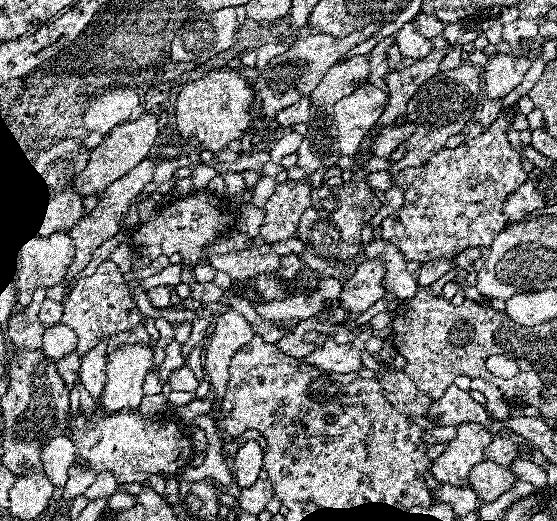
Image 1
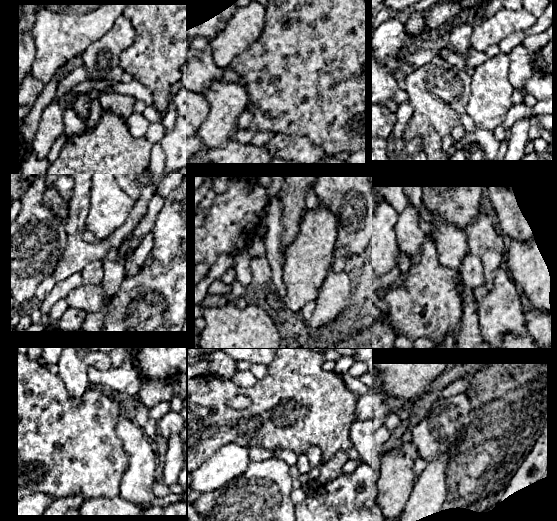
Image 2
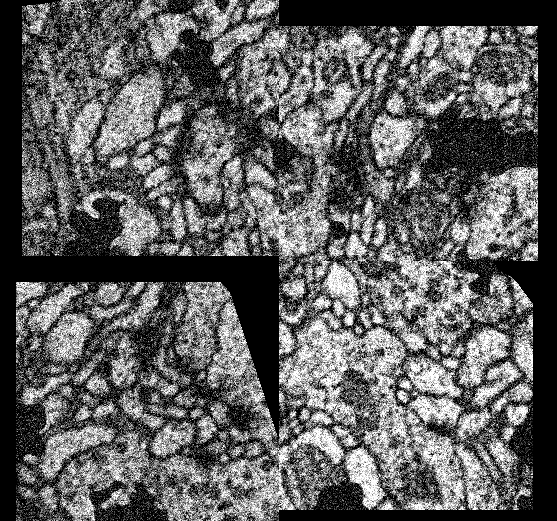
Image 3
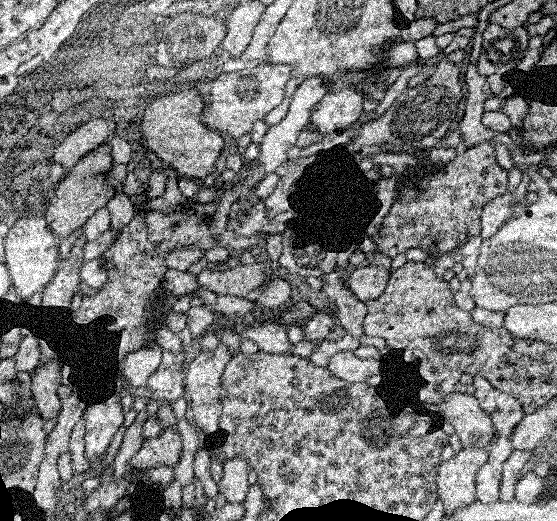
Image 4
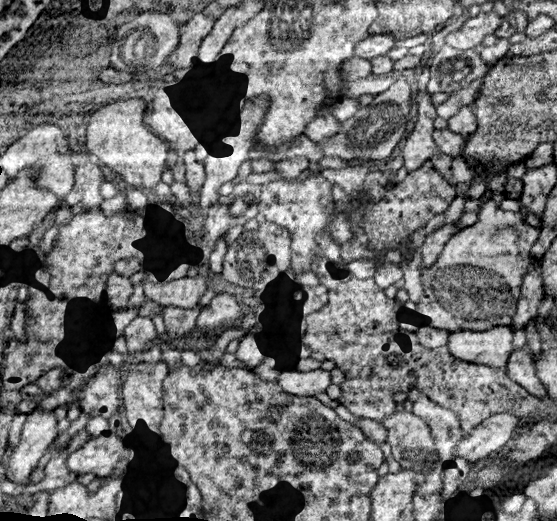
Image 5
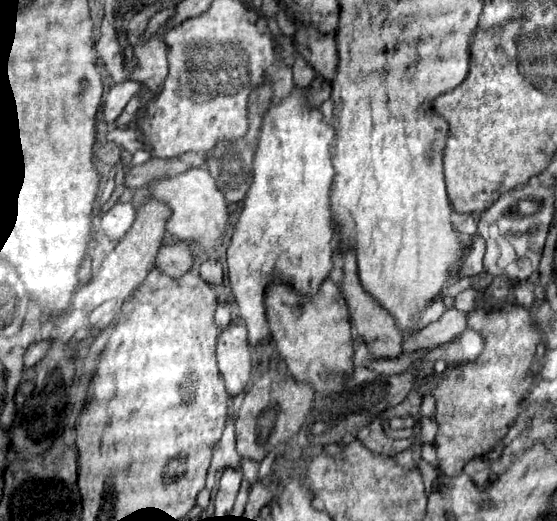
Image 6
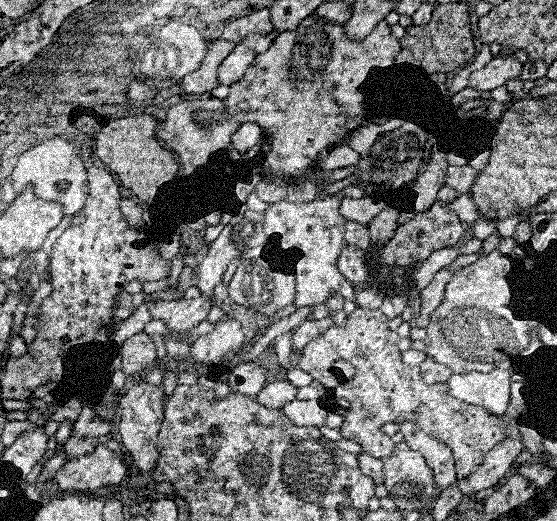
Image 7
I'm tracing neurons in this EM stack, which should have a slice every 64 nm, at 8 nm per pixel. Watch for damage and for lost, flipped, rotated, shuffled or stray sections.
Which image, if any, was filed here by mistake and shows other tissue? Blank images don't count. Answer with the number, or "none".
6

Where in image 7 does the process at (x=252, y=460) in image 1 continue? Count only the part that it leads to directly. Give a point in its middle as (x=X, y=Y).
(x=161, y=515)

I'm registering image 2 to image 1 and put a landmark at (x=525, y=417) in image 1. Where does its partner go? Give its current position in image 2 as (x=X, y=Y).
(x=193, y=363)

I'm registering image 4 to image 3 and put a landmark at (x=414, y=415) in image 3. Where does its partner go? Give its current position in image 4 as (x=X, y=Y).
(x=490, y=388)

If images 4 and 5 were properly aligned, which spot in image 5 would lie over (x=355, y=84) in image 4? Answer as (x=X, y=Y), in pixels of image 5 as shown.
(x=305, y=99)

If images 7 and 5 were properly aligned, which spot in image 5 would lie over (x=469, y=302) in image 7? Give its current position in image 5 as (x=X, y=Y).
(x=465, y=262)

